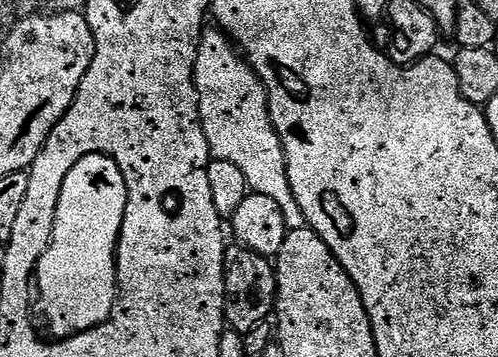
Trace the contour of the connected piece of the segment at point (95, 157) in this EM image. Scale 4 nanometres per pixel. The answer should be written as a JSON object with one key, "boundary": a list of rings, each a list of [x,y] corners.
{"boundary":[[[89,153],[75,163],[57,200],[50,245],[38,261],[34,285],[50,334],[65,340],[110,320],[118,288],[117,244],[127,210],[127,180],[106,153]]]}

